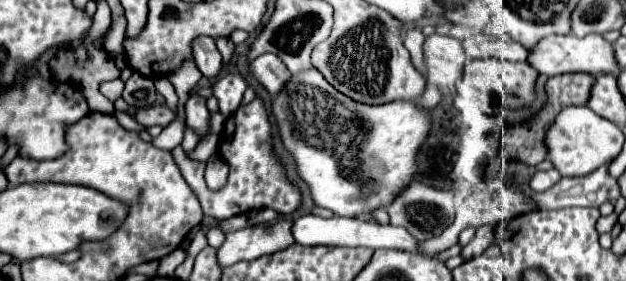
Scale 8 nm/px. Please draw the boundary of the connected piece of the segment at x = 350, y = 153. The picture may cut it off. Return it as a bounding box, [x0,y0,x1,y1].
[270,69,430,217]

